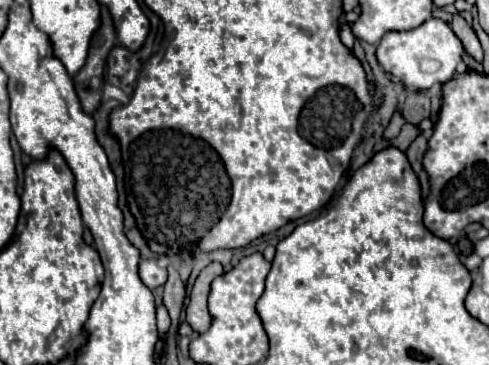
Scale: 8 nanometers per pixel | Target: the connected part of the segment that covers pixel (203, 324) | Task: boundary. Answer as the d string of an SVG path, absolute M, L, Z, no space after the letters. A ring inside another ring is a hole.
M211 262L207 268L201 270L201 274L195 280L195 286L191 290L191 304L187 308L187 322L195 332L207 332L211 326L211 314L207 308L207 296L211 290L211 282L221 276L225 268L219 262Z

